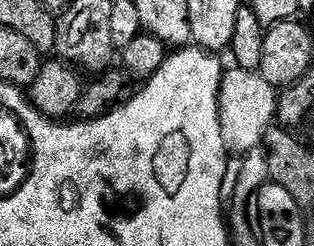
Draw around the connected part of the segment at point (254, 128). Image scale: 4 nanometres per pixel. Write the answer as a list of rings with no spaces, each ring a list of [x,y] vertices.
[[[235,65],[225,70],[220,83],[220,124],[222,141],[233,156],[243,157],[263,144],[264,134],[277,122],[277,98],[277,88],[271,87],[259,71],[247,71]]]

